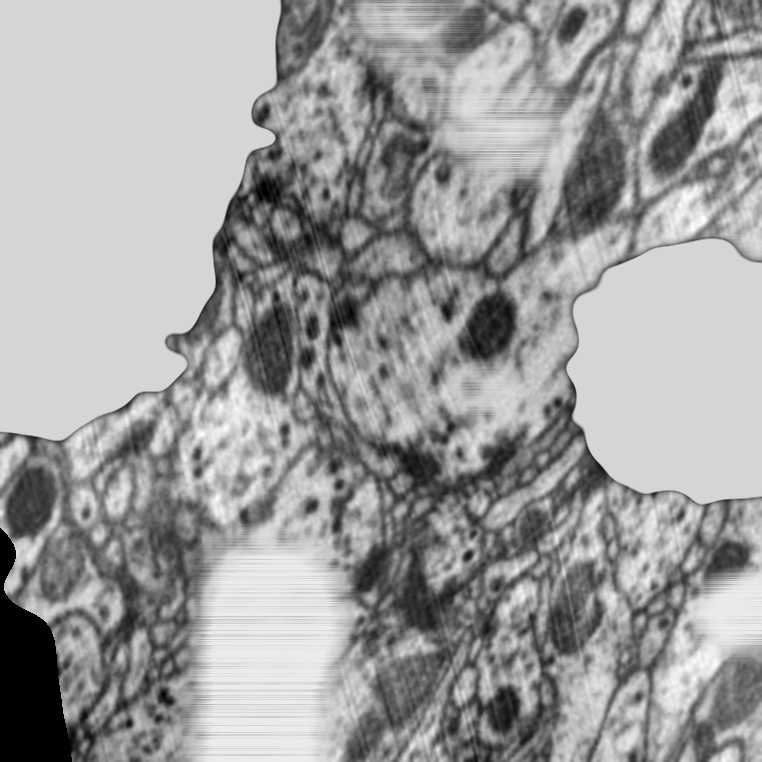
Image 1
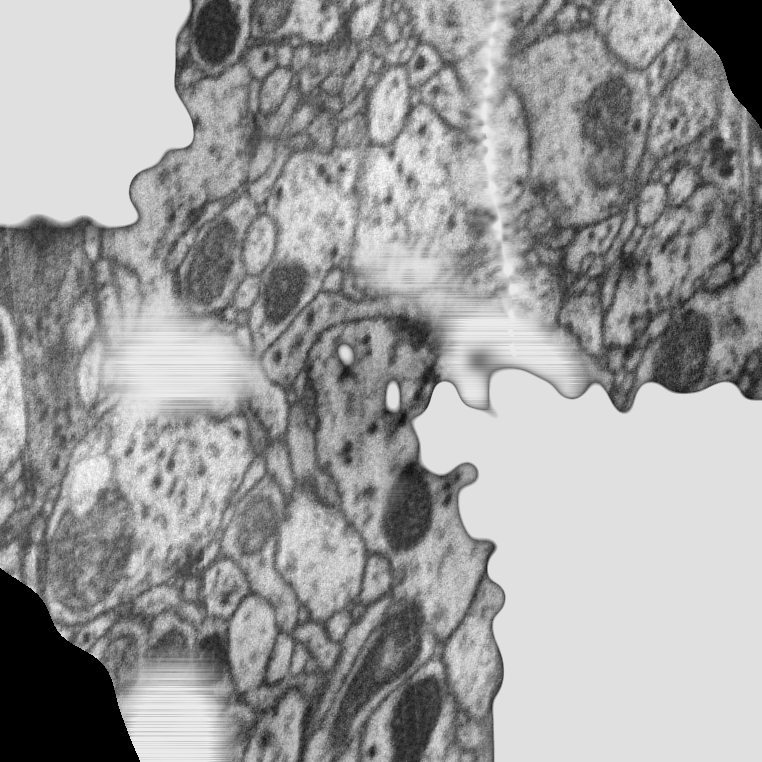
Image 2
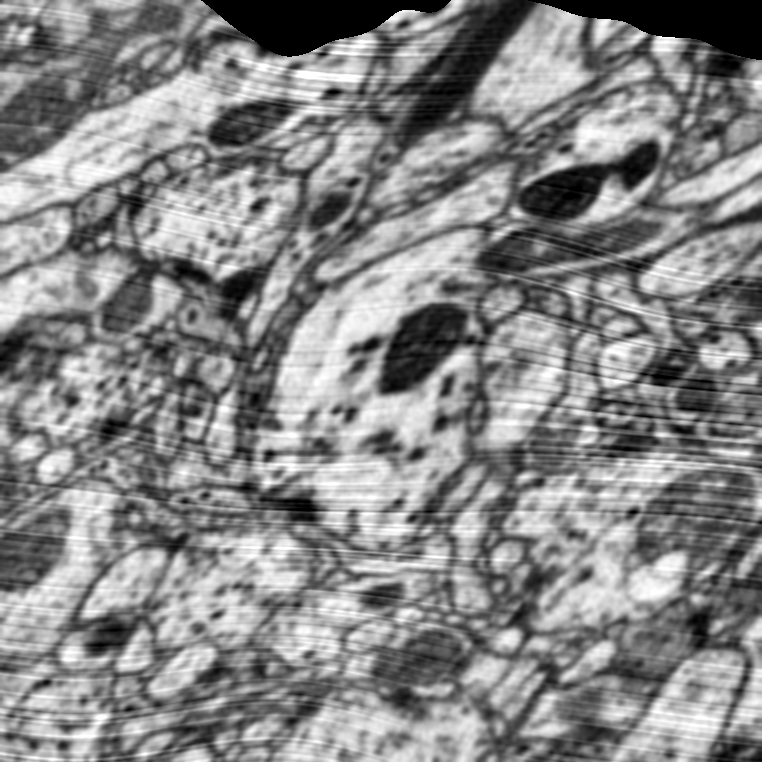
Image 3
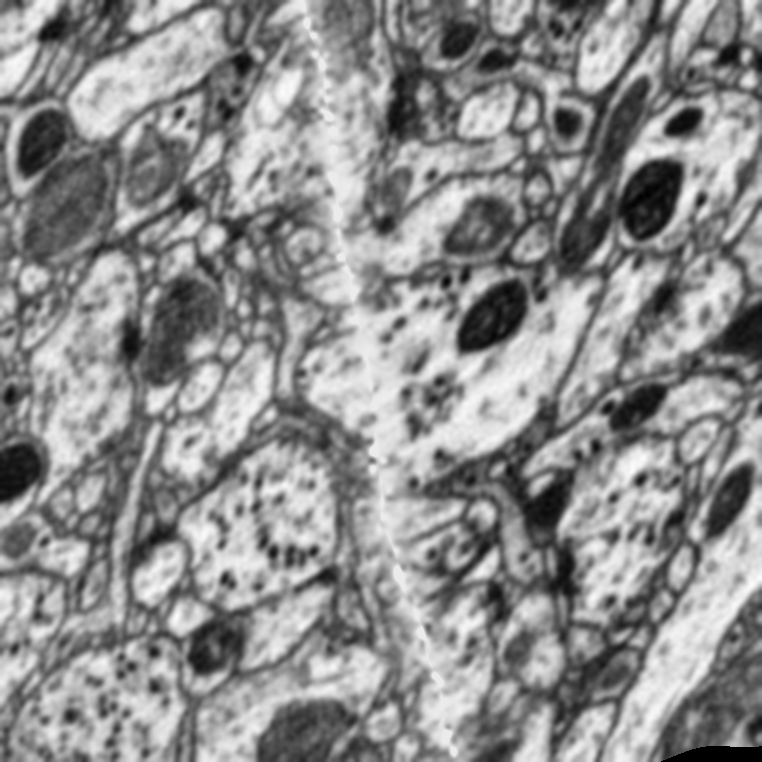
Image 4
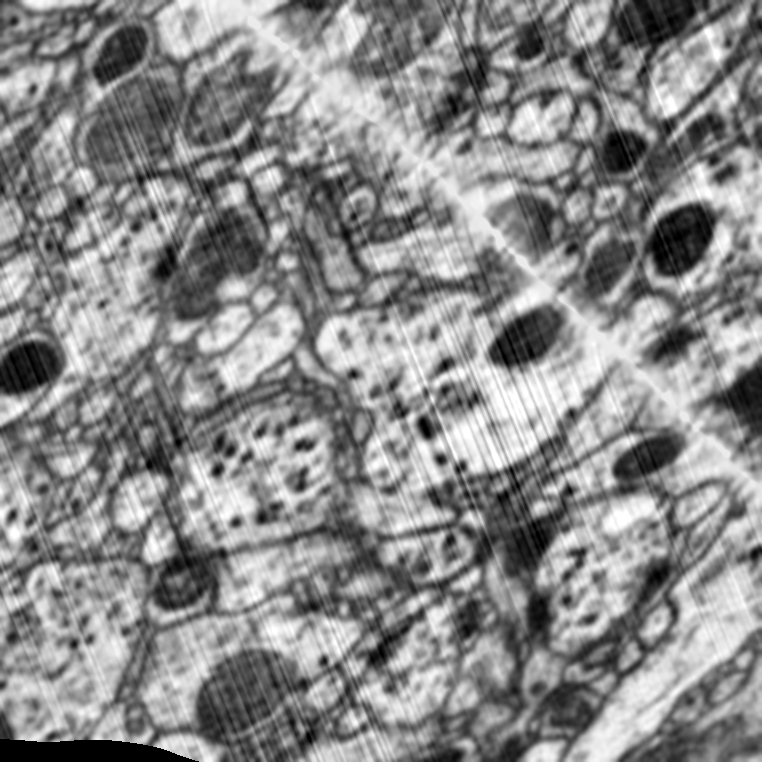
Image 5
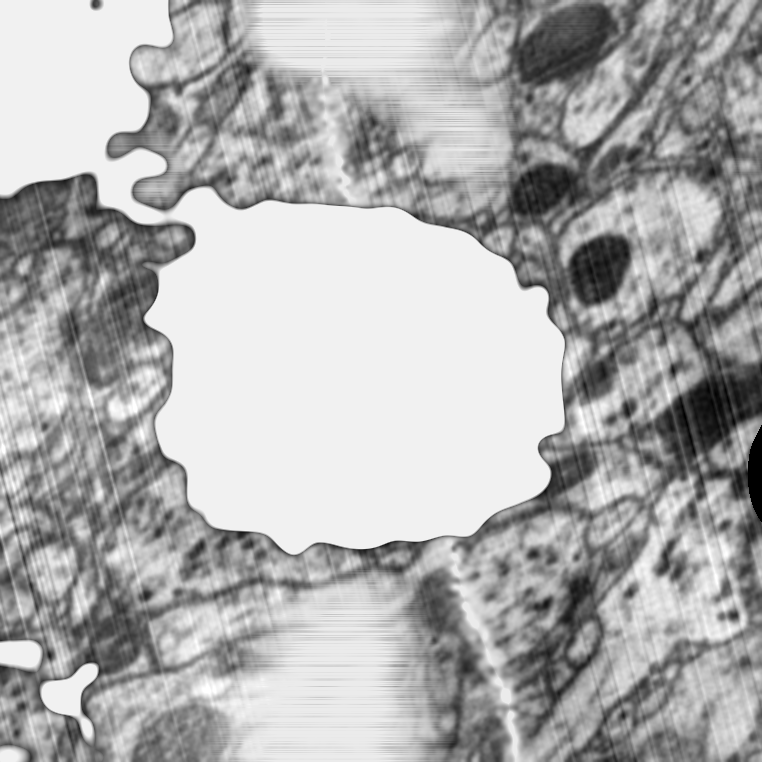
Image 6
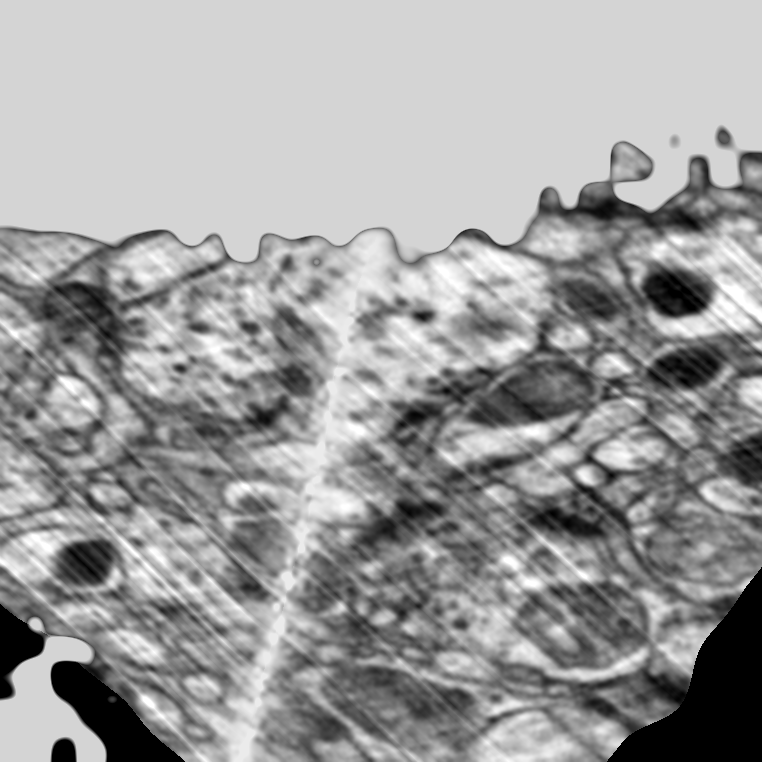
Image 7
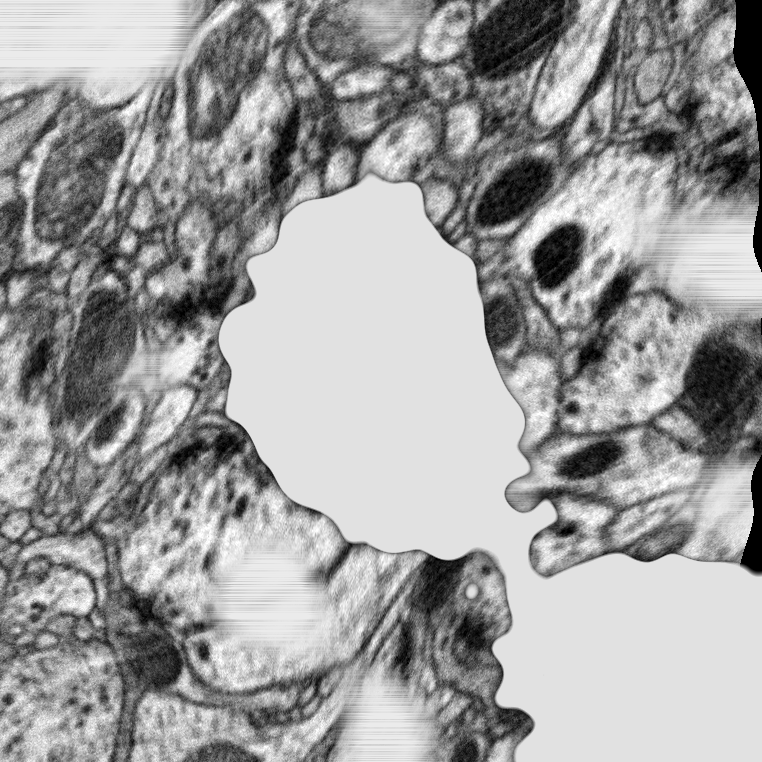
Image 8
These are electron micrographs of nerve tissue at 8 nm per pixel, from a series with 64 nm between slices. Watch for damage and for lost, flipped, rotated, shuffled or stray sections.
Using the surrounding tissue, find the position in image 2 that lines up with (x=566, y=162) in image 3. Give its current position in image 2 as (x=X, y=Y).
(x=438, y=736)

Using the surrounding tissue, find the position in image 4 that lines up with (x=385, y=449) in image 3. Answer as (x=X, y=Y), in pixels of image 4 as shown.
(x=408, y=350)

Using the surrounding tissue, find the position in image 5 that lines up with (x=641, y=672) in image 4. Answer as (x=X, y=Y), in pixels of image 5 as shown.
(x=594, y=716)

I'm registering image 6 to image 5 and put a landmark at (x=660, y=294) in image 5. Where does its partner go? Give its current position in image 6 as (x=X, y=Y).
(x=584, y=324)

